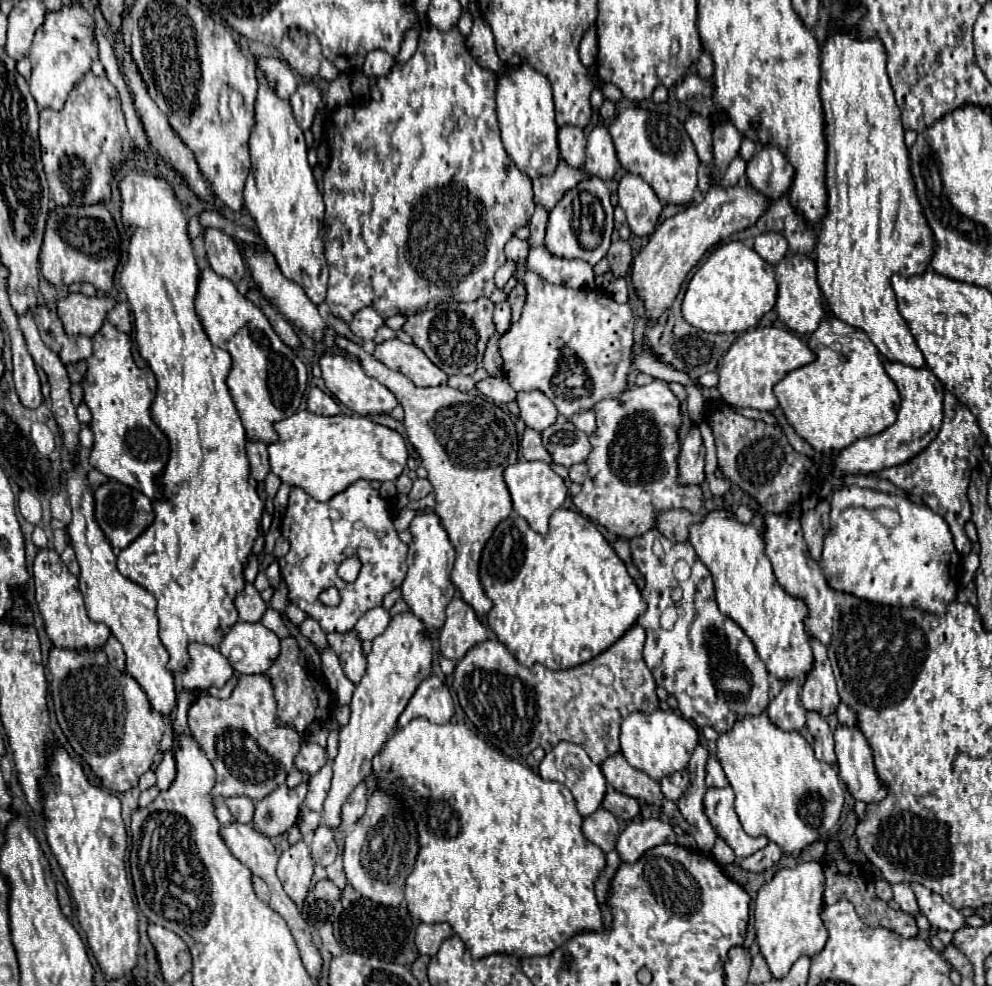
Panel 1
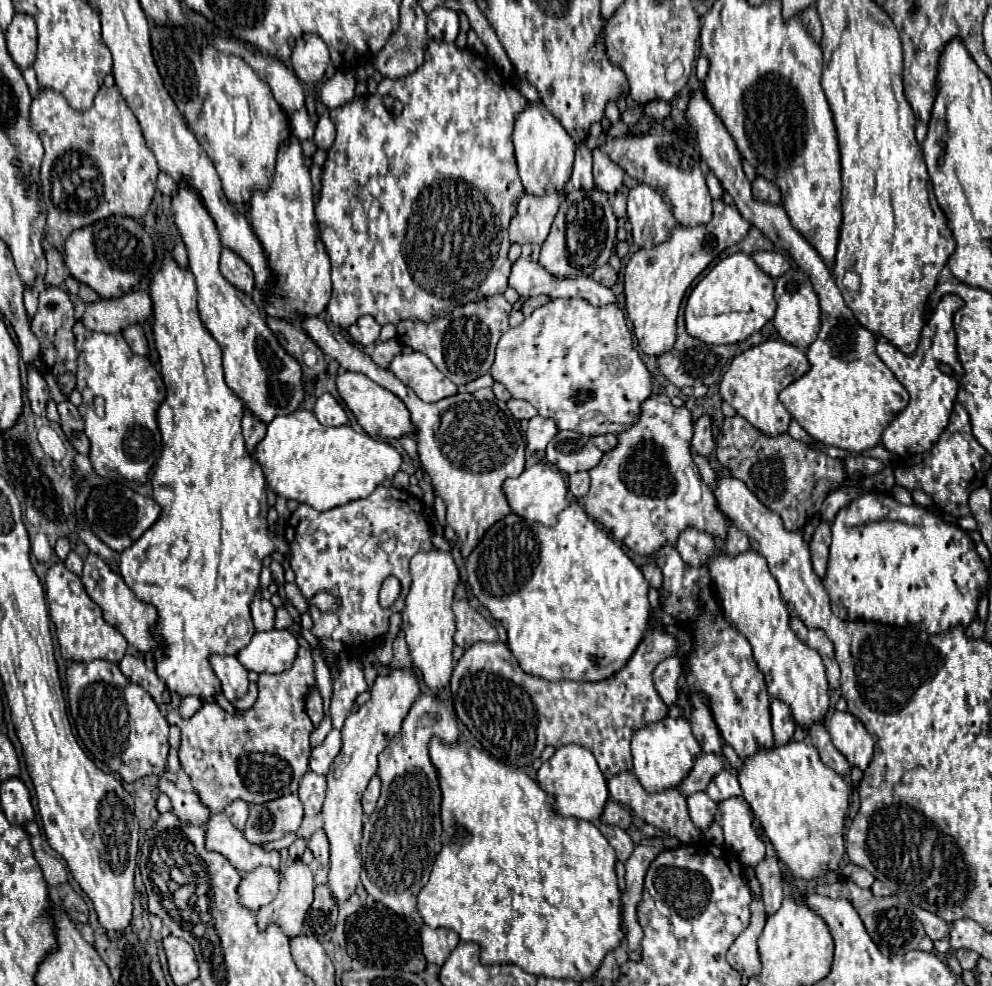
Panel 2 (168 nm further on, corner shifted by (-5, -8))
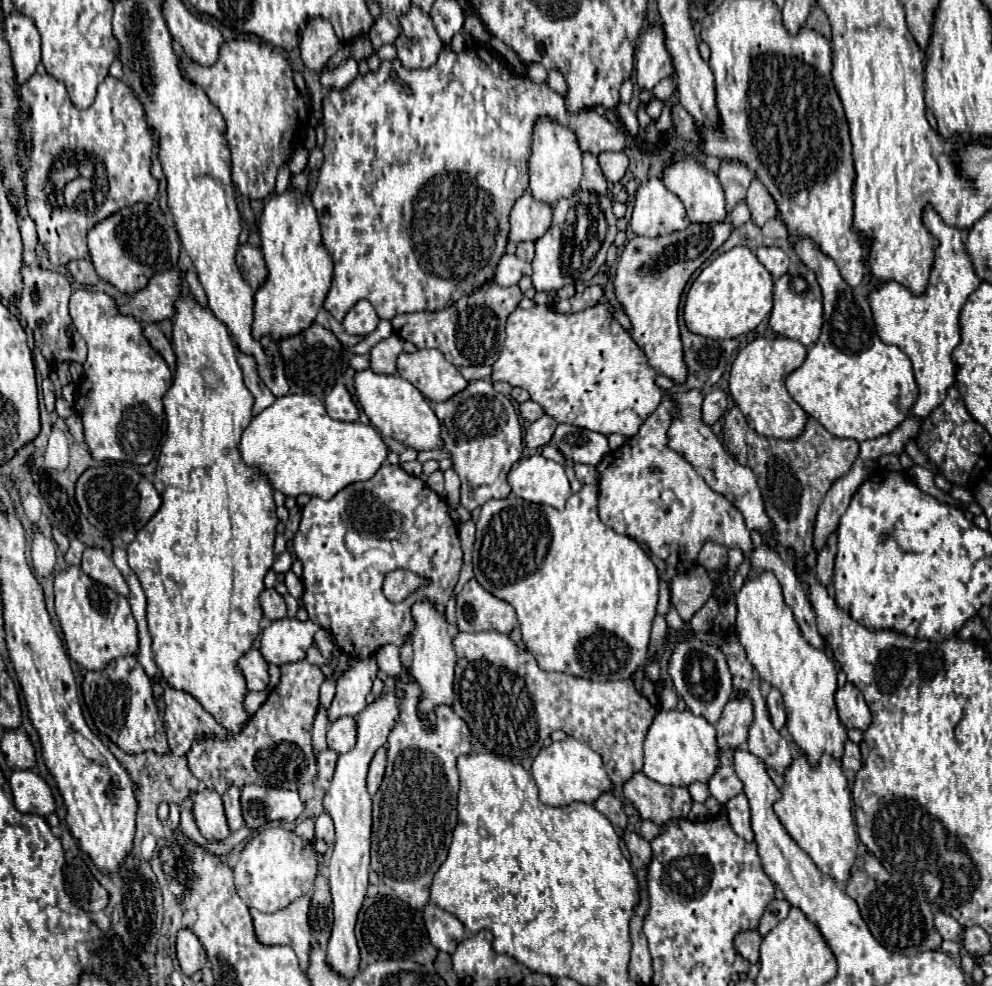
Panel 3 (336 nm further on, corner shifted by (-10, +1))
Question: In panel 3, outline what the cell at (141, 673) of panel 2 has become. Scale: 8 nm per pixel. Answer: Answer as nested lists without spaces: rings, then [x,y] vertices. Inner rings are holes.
[[[158,675],[160,685],[164,687],[164,725],[168,735],[168,745],[174,755],[184,755],[198,735],[208,737],[226,737],[226,729],[214,721],[210,713],[202,709],[198,699],[186,691],[178,691],[168,685],[168,681]]]

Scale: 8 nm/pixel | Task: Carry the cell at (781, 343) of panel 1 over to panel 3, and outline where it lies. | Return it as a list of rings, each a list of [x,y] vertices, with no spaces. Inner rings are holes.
[[[778,335],[774,339],[754,339],[736,355],[728,379],[730,395],[756,433],[776,439],[794,439],[804,431],[808,417],[802,407],[788,395],[784,381],[804,363],[806,353],[808,351],[800,341]]]

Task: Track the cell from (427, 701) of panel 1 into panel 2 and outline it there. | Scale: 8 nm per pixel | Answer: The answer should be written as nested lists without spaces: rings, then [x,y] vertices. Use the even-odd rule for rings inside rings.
[[[435,694],[419,696],[403,720],[401,732],[379,754],[381,796],[377,808],[363,822],[363,876],[365,890],[389,910],[409,916],[417,910],[417,894],[427,884],[431,868],[441,852],[441,788],[437,768],[429,758],[431,738],[453,744],[459,726],[453,712]]]

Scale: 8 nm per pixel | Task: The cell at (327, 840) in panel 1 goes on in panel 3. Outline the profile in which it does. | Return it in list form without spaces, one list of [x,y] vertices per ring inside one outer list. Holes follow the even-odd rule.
[[[326,813],[316,817],[316,839],[326,841],[328,847],[334,845],[334,825],[332,825],[332,819]]]

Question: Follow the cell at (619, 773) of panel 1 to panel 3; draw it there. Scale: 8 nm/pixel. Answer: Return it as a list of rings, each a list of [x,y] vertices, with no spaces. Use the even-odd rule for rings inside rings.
[[[636,773],[624,783],[624,797],[634,803],[642,819],[654,823],[686,819],[692,809],[692,797],[686,787],[666,787],[644,773]]]

